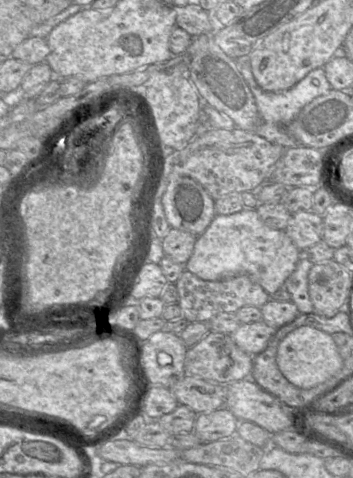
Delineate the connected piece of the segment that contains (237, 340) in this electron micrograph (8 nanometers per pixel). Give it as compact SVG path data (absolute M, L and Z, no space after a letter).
M264 321L241 324L231 335L234 343L251 356L261 353L277 331Z

